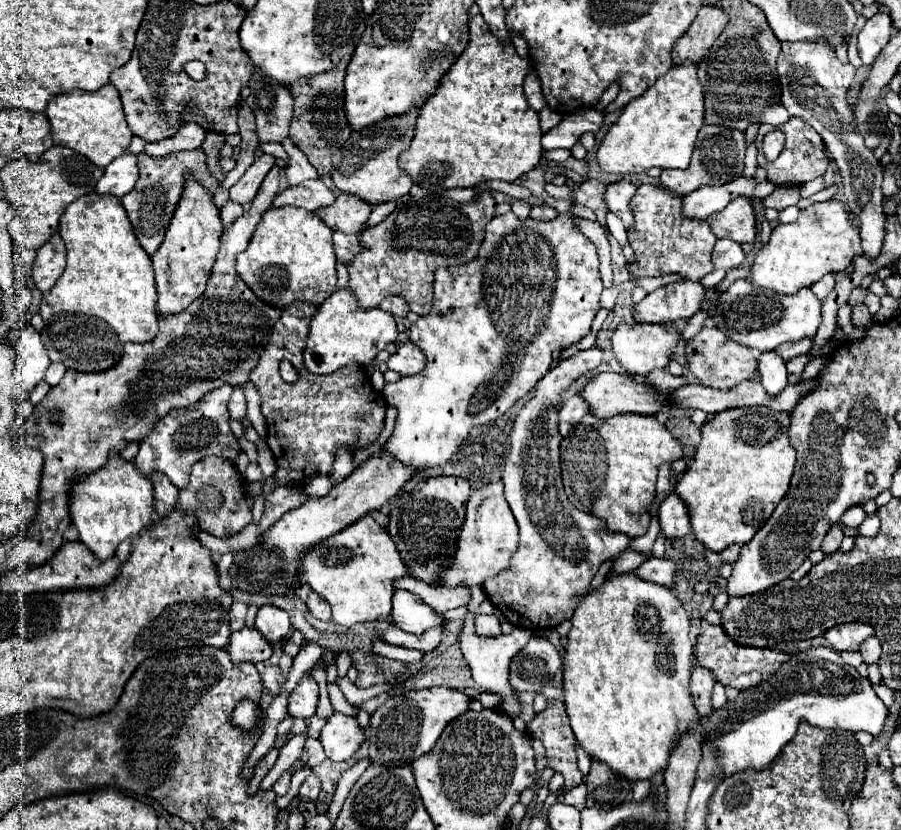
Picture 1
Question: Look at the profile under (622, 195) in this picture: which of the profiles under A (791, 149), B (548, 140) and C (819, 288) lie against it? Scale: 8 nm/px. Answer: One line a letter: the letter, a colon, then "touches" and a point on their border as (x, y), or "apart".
A: apart
B: apart
C: apart

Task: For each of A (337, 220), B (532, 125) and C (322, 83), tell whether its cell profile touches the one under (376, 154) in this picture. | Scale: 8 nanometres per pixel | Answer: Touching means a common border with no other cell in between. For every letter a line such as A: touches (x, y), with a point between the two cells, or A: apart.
A: touches (358, 198)
B: touches (406, 149)
C: touches (337, 150)

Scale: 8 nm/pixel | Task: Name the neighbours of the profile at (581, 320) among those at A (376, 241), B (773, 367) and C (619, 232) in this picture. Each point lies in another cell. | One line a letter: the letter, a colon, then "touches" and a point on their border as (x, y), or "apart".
A: touches (455, 266)
B: apart
C: apart

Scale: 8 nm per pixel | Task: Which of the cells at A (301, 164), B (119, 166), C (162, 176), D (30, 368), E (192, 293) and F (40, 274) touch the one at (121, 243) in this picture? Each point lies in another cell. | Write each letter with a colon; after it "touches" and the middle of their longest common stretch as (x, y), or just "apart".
A: apart
B: touches (107, 194)
C: touches (132, 228)
D: touches (44, 346)
E: touches (155, 285)
F: touches (65, 260)

